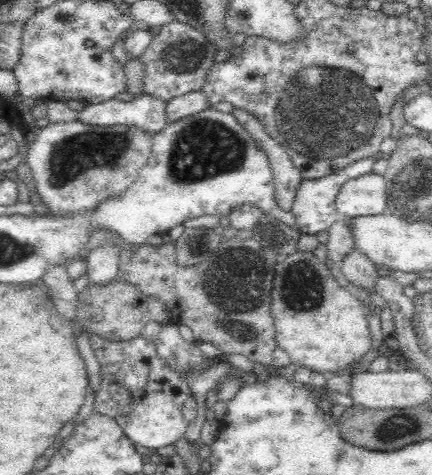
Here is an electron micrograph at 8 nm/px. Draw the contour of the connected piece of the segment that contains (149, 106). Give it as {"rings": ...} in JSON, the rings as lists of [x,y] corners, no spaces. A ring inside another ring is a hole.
{"rings":[[[136,95],[132,101],[110,99],[110,101],[98,104],[85,103],[83,109],[81,111],[77,111],[77,120],[80,123],[85,123],[86,125],[92,126],[135,127],[144,133],[152,135],[162,131],[164,127],[168,125],[165,120],[164,106],[164,101],[152,99],[151,97],[146,97],[145,95]]]}

